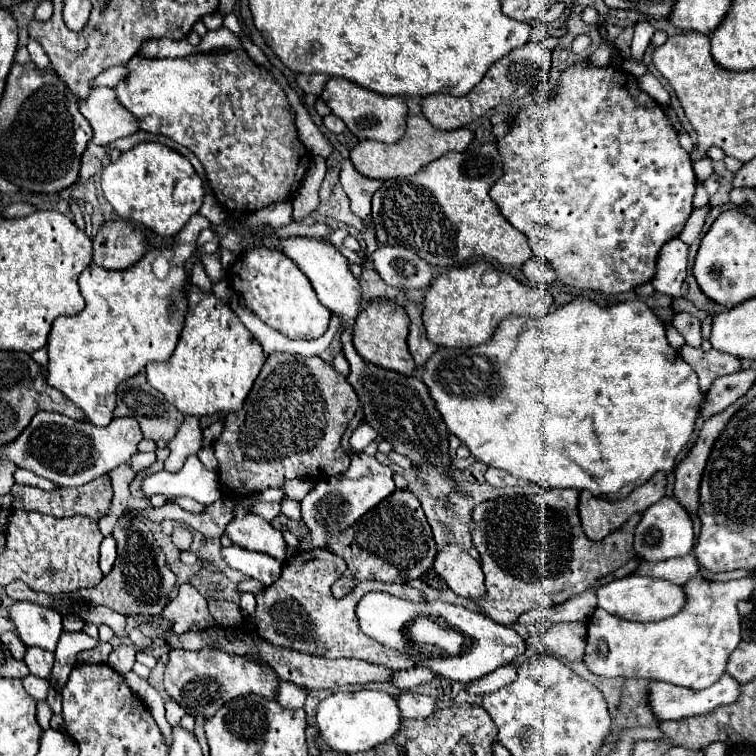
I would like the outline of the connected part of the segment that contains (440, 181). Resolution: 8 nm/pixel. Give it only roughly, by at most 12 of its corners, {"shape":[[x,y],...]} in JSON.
{"shape":[[497,143],[447,153],[371,199],[381,245],[429,265],[523,265],[491,199]]}

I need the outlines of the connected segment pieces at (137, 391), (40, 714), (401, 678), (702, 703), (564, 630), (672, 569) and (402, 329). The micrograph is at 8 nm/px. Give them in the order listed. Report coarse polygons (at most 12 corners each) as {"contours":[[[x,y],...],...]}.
{"contours":[[[145,371],[117,387],[113,417],[143,437],[171,441],[185,415],[147,385]],[[45,701],[37,703],[37,723],[49,729],[51,709]],[[413,667],[397,671],[393,685],[401,689],[439,679],[431,669]],[[723,675],[703,691],[651,681],[657,721],[703,715],[735,703],[739,683]],[[553,623],[545,647],[555,657],[583,661],[585,623]],[[695,555],[643,561],[639,575],[683,585],[699,573]],[[373,299],[355,319],[353,345],[365,361],[411,375],[409,317]]]}

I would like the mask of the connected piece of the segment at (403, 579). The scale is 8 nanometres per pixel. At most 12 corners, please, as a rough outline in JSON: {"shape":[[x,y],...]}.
{"shape":[[395,491],[329,537],[341,599],[367,579],[407,583],[437,545],[419,499]]}

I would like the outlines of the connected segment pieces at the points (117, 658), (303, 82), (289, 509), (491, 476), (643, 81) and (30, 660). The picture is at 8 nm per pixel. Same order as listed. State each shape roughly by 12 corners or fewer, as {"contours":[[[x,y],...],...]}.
{"contours":[[[117,645],[109,655],[115,671],[129,673],[135,663],[135,647]],[[297,75],[297,85],[305,93],[321,95],[327,75]],[[283,499],[281,507],[289,519],[303,521],[301,505],[291,499]],[[487,469],[485,479],[493,487],[515,487],[523,483],[517,477]],[[653,75],[639,77],[649,97],[661,105],[669,103],[669,93]],[[27,647],[23,661],[33,675],[49,679],[53,653]]]}

